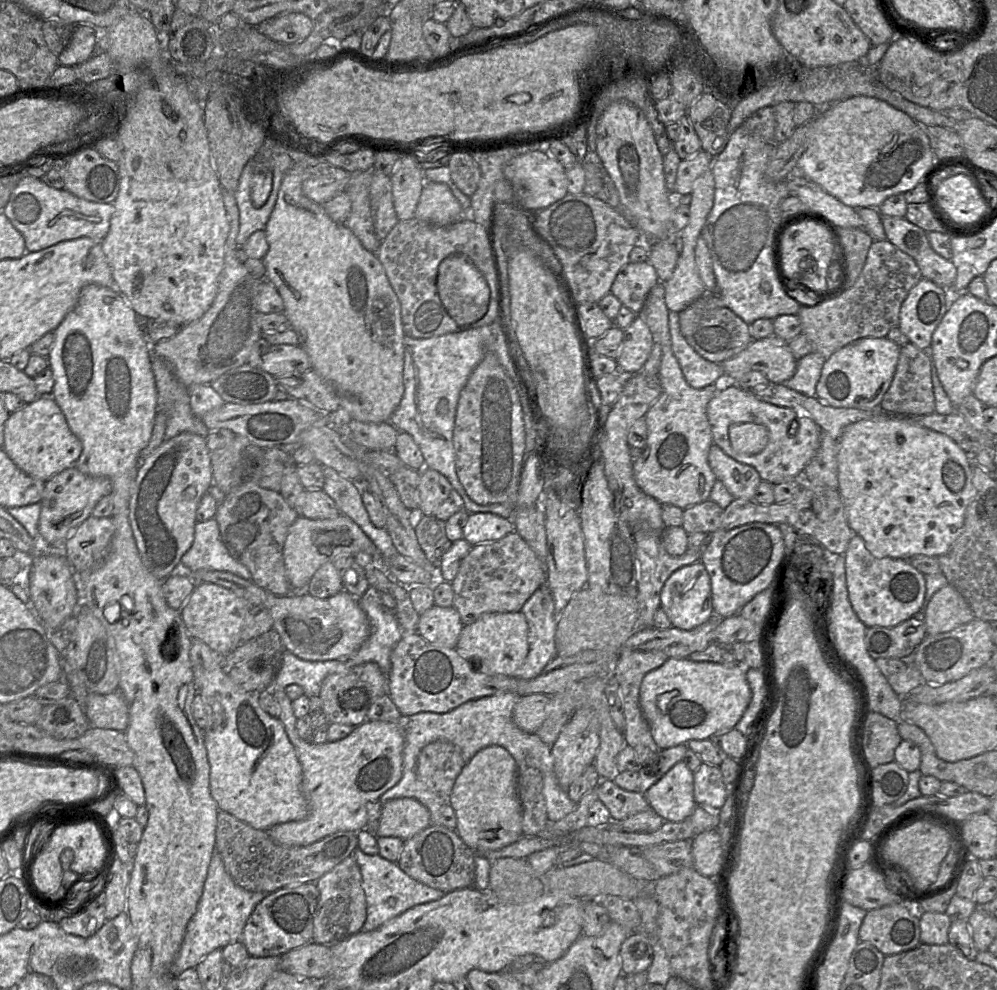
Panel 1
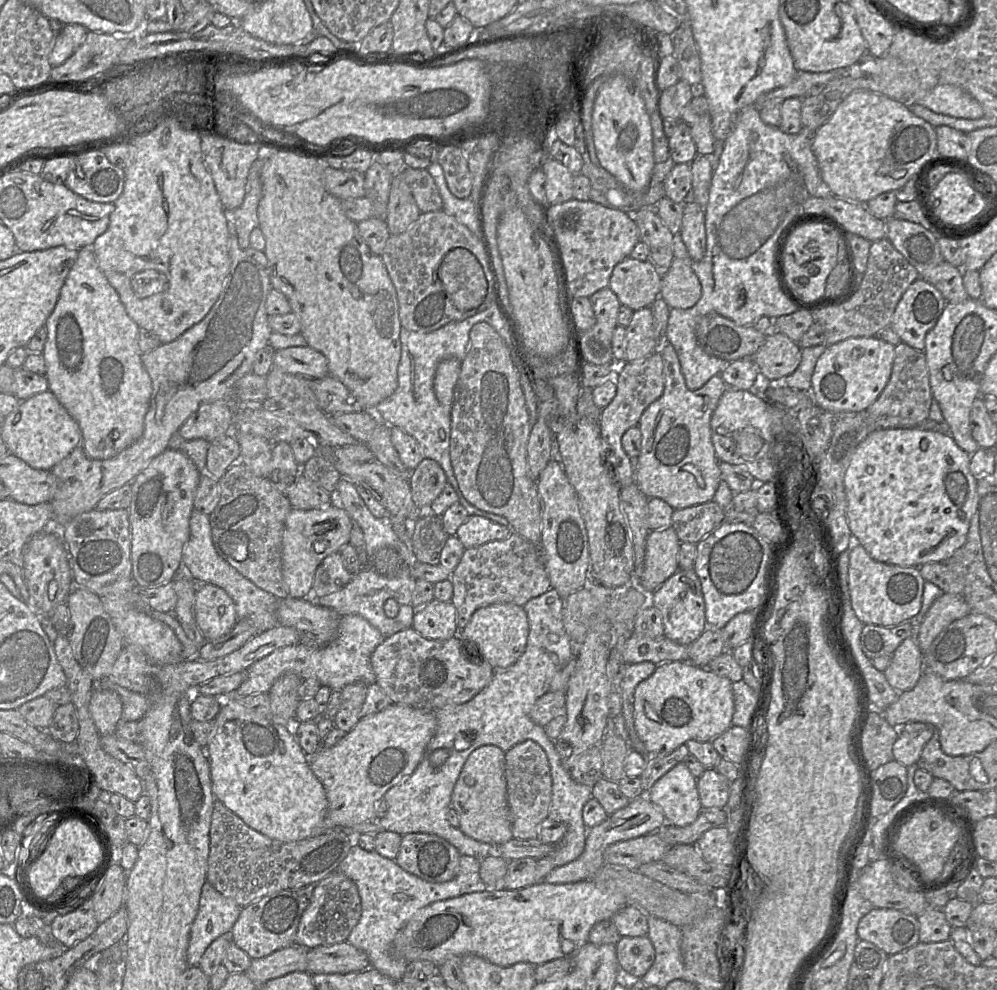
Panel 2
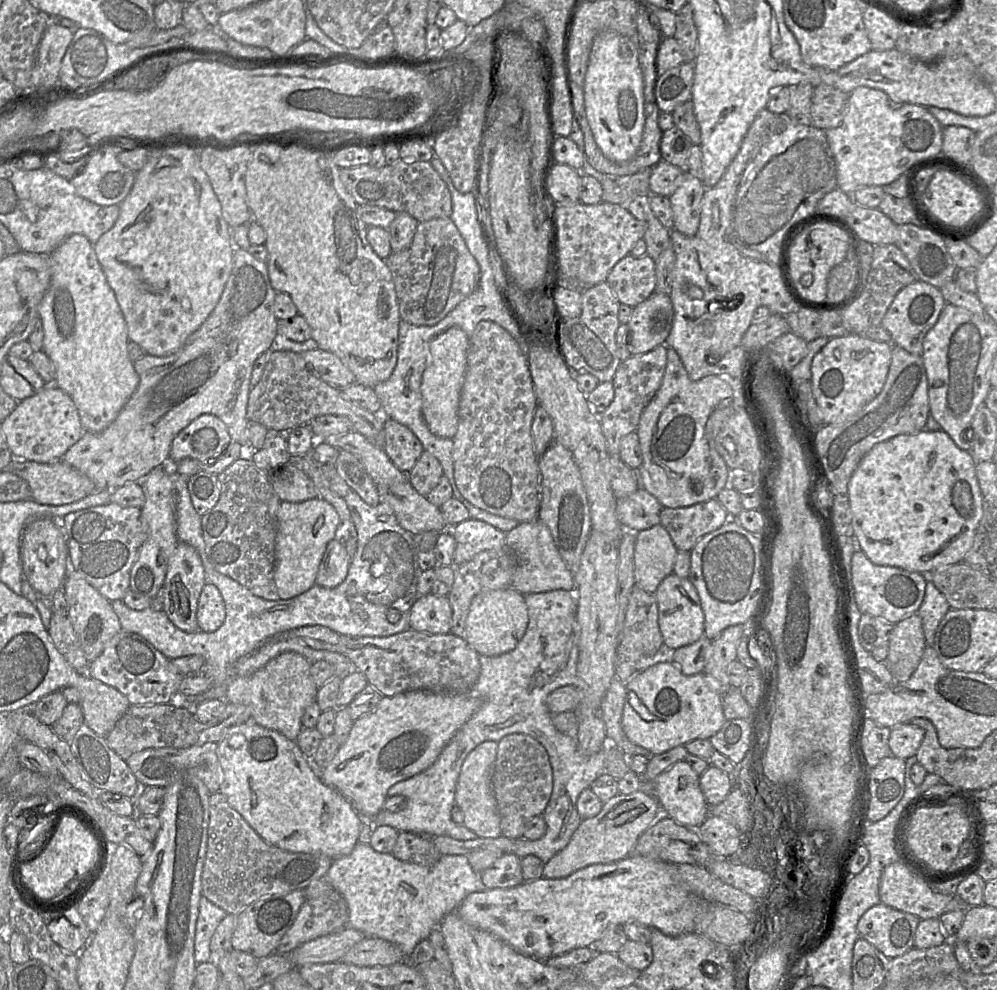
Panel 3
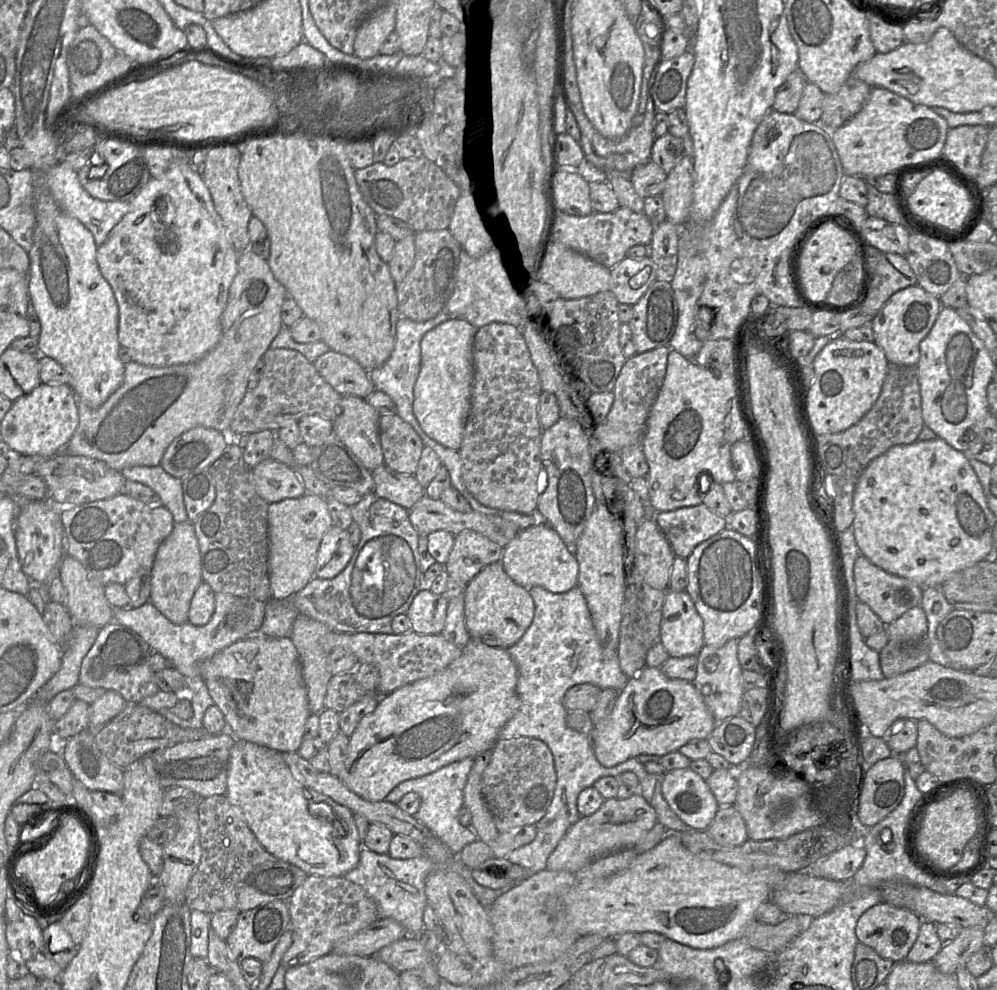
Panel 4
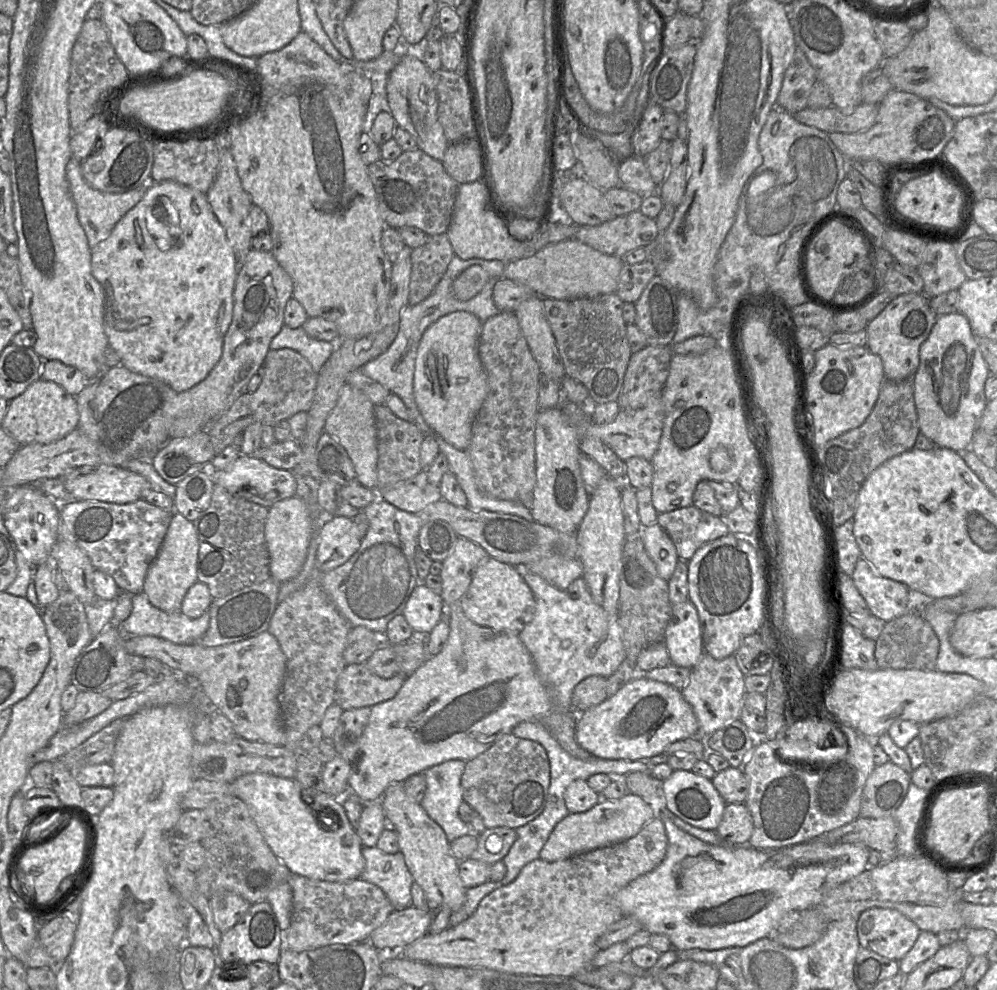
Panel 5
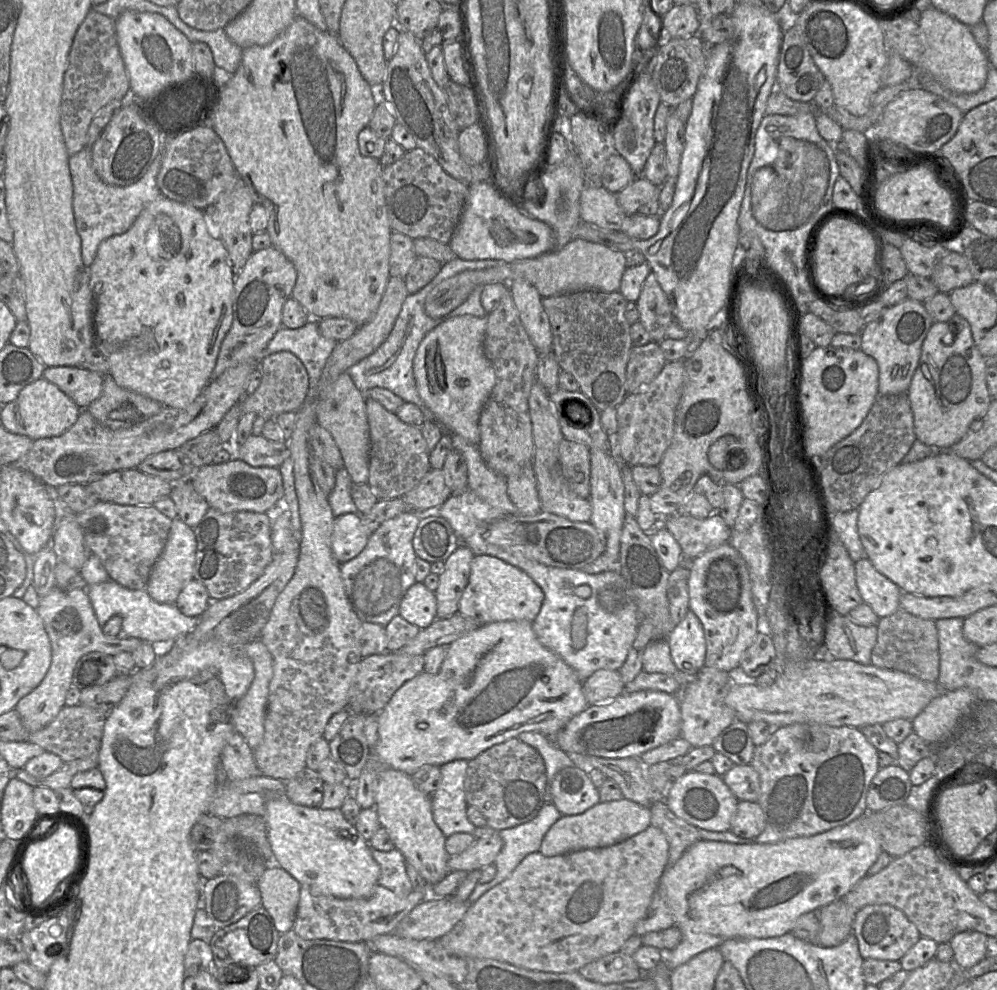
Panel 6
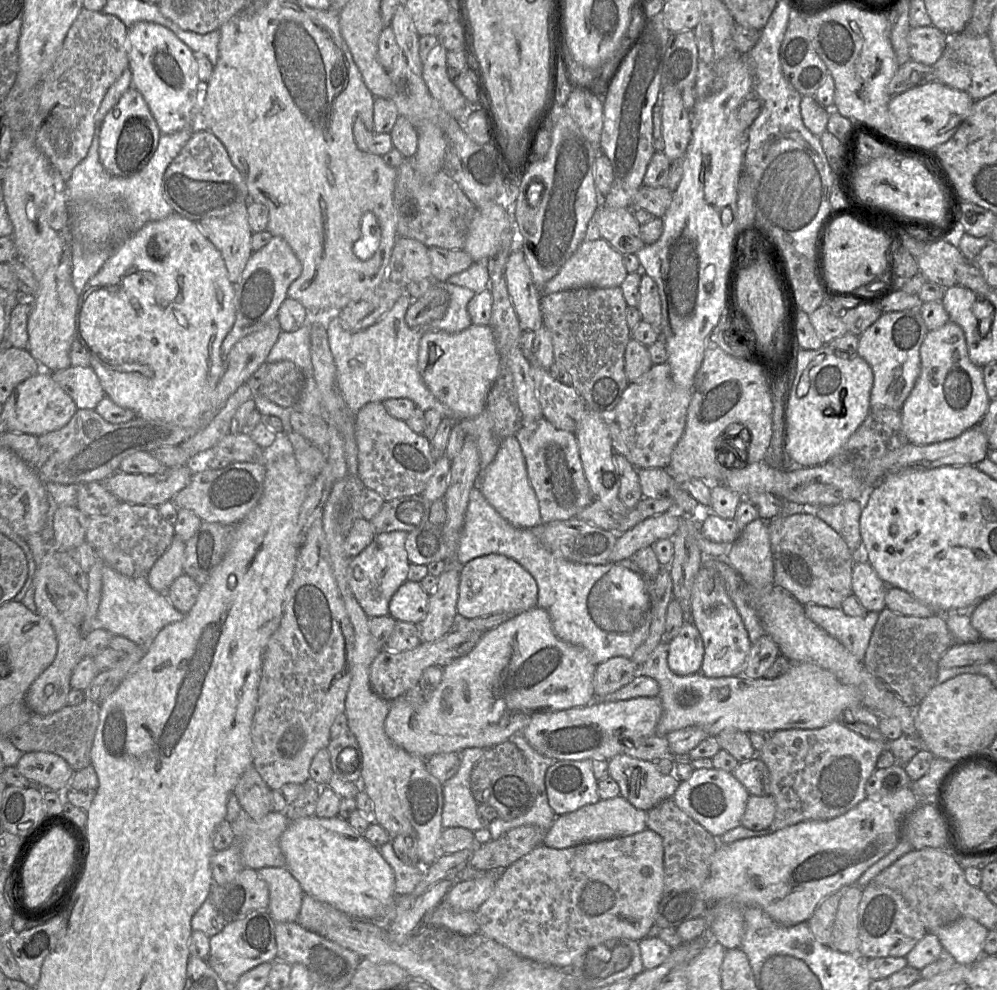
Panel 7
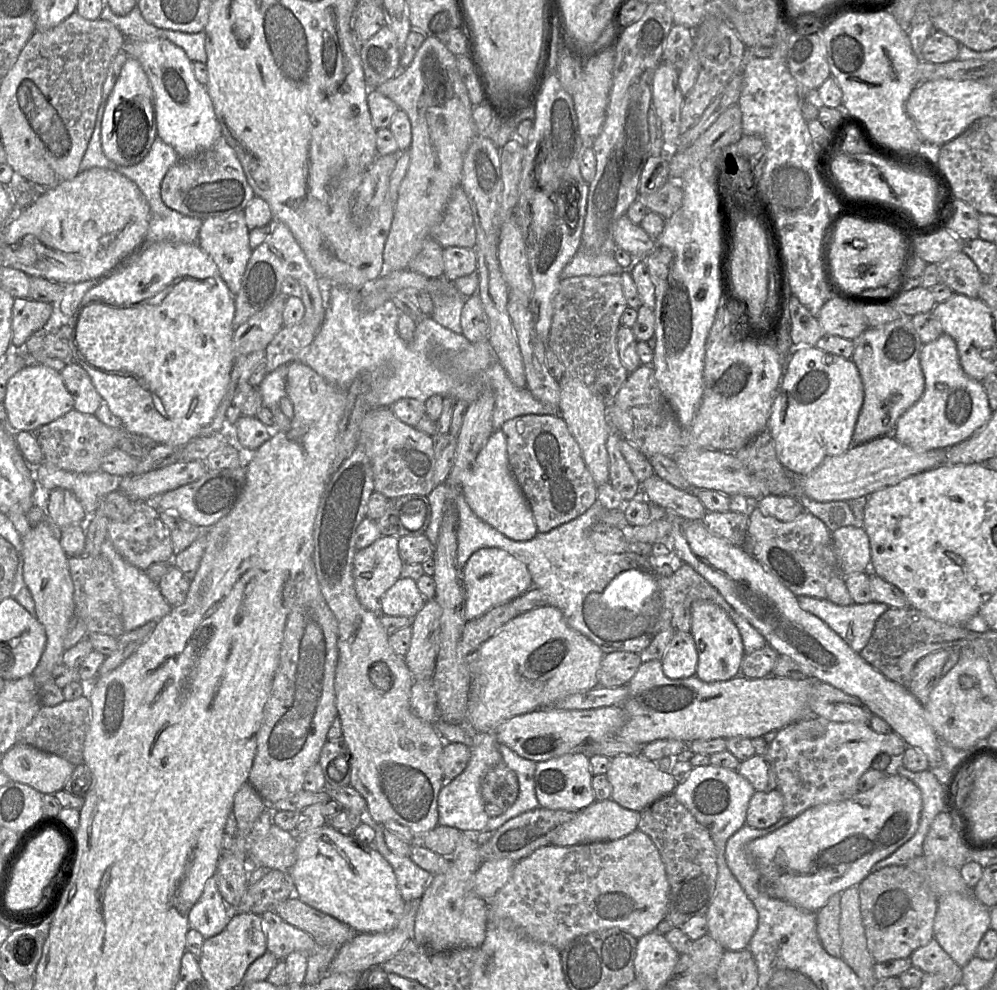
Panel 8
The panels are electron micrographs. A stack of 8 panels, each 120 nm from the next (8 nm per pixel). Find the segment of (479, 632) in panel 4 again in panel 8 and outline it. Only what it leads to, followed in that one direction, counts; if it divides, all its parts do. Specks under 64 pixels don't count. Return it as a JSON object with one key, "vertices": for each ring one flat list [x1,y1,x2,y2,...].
{"vertices":[[481,548,475,551,464,565,462,574,467,622,496,606,512,602,533,587,527,566,500,548]]}

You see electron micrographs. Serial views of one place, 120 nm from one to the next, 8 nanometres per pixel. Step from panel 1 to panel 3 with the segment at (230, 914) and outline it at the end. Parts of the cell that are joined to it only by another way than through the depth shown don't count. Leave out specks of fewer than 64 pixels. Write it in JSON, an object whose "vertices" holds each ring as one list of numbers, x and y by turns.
{"vertices":[[201,896,195,927,194,959,197,964,211,961,211,938,227,912]]}

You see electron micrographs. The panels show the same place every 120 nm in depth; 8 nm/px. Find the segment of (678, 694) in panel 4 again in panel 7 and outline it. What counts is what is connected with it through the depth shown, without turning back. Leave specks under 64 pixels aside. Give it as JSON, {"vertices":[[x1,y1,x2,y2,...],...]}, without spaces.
{"vertices":[[637,697,621,701,600,701,561,711,535,713,522,730,528,743,540,754,555,760,612,759,624,754,624,747,656,735,662,714,658,697]]}

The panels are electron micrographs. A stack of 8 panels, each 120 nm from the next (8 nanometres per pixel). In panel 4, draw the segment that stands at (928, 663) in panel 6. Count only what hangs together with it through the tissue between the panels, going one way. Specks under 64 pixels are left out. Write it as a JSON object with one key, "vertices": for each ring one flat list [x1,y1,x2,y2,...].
{"vertices":[[889,639,879,652,880,667,885,678,892,678,913,670,929,661,925,640,917,643,900,643]]}

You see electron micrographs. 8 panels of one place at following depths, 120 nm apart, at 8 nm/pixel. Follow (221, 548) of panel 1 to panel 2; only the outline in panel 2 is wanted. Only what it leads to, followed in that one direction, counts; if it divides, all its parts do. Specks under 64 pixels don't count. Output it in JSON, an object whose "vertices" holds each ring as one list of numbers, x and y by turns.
{"vertices":[[193,508,189,526,190,536,182,550,182,567,186,573,198,584,214,584,225,590,234,602,237,620,252,620,257,629,257,633,277,626,278,622,275,611,279,599,258,588,253,582,241,575,219,556,213,545,209,516]]}

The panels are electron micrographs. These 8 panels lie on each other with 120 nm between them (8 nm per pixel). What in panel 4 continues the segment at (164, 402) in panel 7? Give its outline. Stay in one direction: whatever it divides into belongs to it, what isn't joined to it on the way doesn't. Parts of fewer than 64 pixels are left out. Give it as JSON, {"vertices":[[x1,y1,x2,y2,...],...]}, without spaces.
{"vertices":[[190,155,175,159,160,178,150,178,144,187,130,201,130,211,109,232,105,242,97,248,98,268,109,283,118,305,118,341,126,348,132,361,151,367,168,367,197,362,219,342,222,326,221,316,226,308,231,283,238,271,238,253,233,249,220,216,215,210,210,192,200,172,190,163]]}

